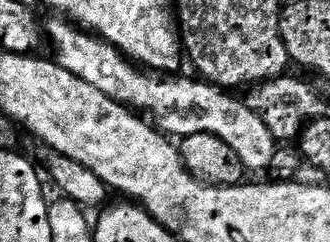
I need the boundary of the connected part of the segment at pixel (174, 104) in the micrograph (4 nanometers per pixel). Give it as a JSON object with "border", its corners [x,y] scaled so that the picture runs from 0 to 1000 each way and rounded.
{"border":[[[200,79],[167,83],[179,87],[139,91],[136,136],[148,186],[155,169],[167,198],[164,248],[197,277],[197,293],[221,293],[221,310],[233,310],[233,326],[258,326],[258,343],[282,343],[294,376],[318,376],[318,393],[355,426],[436,471],[461,467],[470,479],[467,512],[521,570],[552,574],[573,558],[642,550],[658,558],[658,574],[694,591],[706,624],[718,624],[739,702],[818,702],[830,686],[839,587],[815,525],[803,525],[794,492],[748,438],[745,413],[724,405],[721,417],[712,405],[721,397],[658,351],[630,351],[624,335],[588,314],[485,310],[448,293],[376,236],[364,202],[345,202],[309,153],[294,153]]]}

